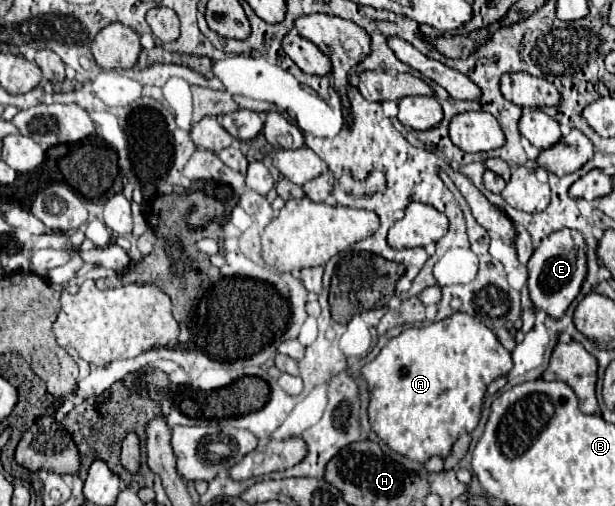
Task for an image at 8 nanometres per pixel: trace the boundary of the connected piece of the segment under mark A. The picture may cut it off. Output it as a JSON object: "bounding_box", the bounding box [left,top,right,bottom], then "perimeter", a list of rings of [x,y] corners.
{"bounding_box":[363,312,511,462],"perimeter":[[[459,312],[425,328],[407,328],[397,338],[389,340],[373,362],[363,366],[363,378],[371,390],[369,420],[375,434],[397,454],[417,462],[427,462],[431,456],[445,458],[451,452],[453,442],[477,426],[487,386],[493,380],[507,376],[511,370],[511,352],[505,350],[493,330],[469,314]]]}

